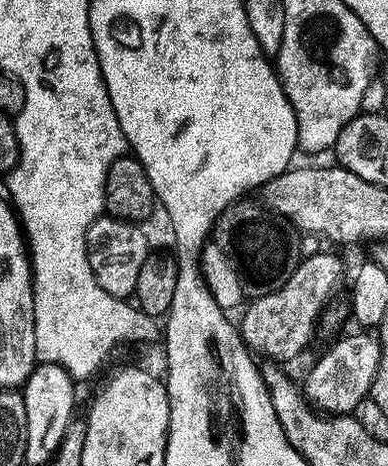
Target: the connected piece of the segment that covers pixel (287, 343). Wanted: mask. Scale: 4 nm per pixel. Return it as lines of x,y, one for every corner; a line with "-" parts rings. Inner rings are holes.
311,254
308,258
306,255
281,288
254,299
242,311
243,322
238,323
238,328
248,350
264,354
267,360
297,357
310,344
311,337
316,337
319,318
332,301
331,293
338,288
342,274
343,262
337,255

